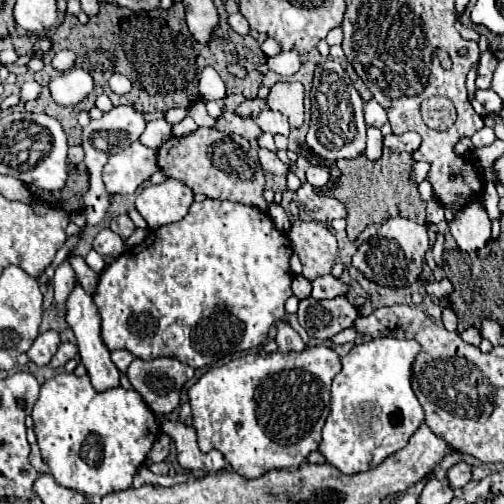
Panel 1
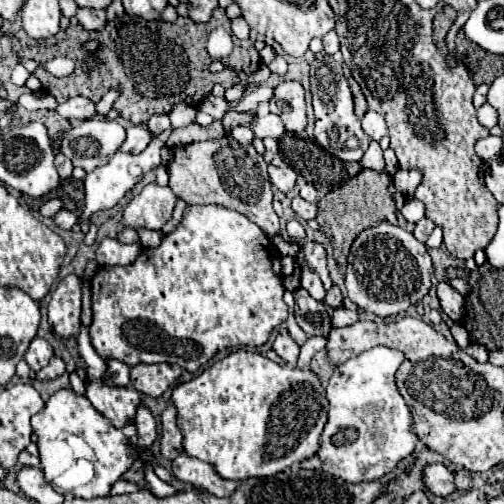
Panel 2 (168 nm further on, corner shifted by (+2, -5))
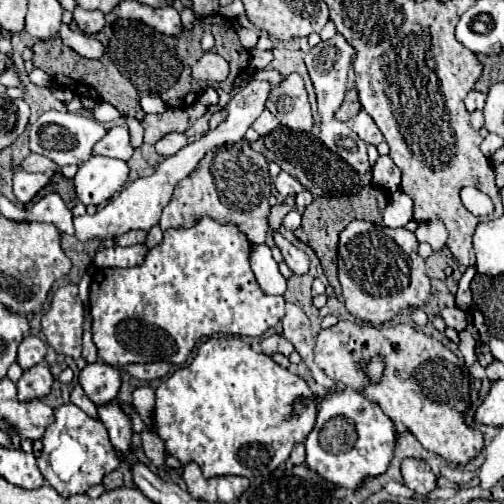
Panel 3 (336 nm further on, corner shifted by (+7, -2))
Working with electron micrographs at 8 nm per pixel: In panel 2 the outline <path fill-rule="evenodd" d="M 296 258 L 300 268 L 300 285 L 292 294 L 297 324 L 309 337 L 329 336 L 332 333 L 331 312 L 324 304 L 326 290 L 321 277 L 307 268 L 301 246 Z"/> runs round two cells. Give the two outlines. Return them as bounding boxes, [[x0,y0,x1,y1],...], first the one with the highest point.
[[297,247,326,301],[292,285,332,337]]

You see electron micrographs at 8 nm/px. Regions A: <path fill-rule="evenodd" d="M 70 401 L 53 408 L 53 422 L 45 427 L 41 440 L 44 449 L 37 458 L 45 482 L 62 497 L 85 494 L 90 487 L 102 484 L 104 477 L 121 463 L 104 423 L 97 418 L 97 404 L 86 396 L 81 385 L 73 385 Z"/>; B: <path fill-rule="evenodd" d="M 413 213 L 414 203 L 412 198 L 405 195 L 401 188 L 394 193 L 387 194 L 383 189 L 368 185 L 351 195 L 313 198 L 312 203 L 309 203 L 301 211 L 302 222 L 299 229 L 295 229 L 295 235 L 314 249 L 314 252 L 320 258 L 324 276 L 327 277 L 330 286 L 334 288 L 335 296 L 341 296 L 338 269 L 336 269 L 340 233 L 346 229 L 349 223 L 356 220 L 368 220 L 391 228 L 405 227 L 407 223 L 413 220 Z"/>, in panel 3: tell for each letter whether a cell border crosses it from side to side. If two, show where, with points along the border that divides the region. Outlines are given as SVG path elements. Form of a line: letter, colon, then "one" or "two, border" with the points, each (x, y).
A: two, border (71, 403), (84, 411), (96, 417)
B: two, border (389, 194), (382, 214), (383, 223)

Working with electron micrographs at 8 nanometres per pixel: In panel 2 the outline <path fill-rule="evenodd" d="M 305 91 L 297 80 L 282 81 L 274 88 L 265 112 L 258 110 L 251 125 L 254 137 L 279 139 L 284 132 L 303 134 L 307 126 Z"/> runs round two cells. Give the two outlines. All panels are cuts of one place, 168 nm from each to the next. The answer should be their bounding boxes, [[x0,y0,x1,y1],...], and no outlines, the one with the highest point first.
[[267,80,307,134],[251,109,285,139]]

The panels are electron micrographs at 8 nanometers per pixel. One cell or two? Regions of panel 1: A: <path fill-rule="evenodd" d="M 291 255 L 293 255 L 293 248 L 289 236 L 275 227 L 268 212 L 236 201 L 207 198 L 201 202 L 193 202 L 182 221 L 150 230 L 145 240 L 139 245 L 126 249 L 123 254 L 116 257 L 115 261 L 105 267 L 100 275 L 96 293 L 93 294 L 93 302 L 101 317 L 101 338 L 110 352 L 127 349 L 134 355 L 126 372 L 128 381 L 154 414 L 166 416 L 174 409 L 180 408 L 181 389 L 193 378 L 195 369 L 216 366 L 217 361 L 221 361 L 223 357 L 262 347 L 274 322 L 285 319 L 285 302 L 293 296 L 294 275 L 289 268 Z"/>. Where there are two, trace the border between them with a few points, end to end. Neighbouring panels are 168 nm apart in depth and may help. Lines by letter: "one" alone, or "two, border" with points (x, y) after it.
A: two, border (134, 357), (138, 356), (147, 359), (158, 356), (170, 356), (178, 358), (194, 369)

